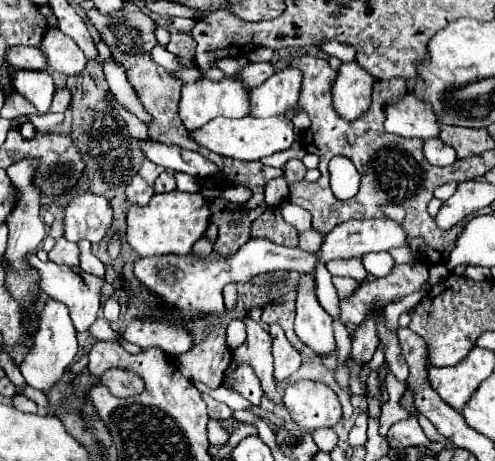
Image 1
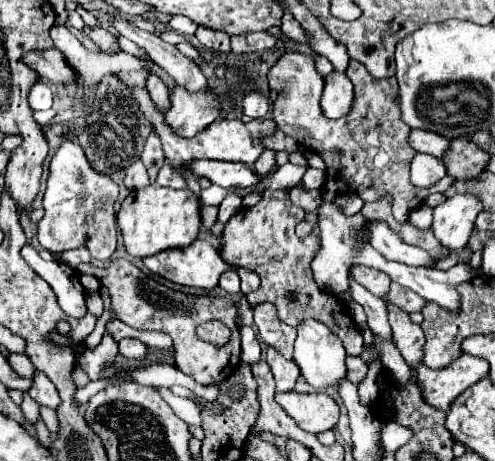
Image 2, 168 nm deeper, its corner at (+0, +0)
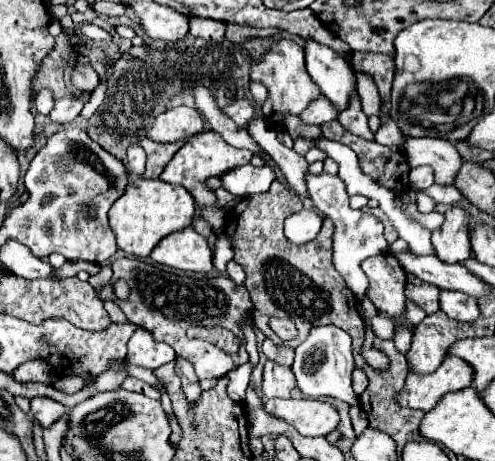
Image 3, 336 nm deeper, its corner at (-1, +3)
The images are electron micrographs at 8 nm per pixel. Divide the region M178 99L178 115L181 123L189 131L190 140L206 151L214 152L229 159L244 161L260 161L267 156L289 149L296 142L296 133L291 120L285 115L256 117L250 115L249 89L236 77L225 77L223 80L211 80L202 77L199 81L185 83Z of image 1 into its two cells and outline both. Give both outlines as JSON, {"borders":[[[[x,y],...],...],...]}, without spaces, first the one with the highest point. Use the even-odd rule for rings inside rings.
{"borders":[[[[202,77],[199,81],[185,83],[182,87],[178,99],[178,115],[187,131],[201,128],[217,117],[239,119],[250,115],[250,90],[236,77],[225,77],[223,80]]],[[[247,115],[239,119],[217,117],[207,122],[205,126],[189,131],[189,137],[198,147],[206,148],[206,151],[229,159],[252,162],[289,149],[297,137],[293,127],[293,122],[285,119],[285,115],[271,117]]]]}

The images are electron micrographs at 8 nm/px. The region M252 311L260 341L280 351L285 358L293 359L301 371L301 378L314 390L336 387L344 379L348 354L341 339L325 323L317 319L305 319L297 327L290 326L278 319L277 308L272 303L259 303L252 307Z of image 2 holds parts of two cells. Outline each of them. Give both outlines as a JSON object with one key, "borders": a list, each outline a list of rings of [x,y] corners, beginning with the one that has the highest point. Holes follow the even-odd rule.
{"borders":[[[[259,303],[252,307],[252,311],[260,341],[280,351],[285,358],[292,359],[297,337],[296,327],[278,319],[277,308],[272,303]]],[[[305,319],[296,327],[297,337],[294,342],[292,359],[297,363],[303,378],[314,390],[322,391],[328,387],[336,387],[346,375],[345,347],[325,323],[317,319]]]]}

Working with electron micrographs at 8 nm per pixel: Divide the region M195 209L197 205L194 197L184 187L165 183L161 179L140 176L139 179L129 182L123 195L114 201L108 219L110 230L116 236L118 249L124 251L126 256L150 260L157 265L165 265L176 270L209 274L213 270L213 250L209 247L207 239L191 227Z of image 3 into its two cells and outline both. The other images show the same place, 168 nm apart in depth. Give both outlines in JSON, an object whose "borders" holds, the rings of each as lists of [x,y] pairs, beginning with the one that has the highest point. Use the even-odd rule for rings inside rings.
{"borders":[[[[140,176],[129,182],[123,195],[114,201],[108,219],[118,249],[124,251],[126,256],[150,260],[150,255],[160,240],[192,225],[195,209],[197,205],[194,197],[184,187]]],[[[186,226],[160,240],[150,255],[150,261],[181,271],[209,274],[213,270],[213,250],[207,239]]]]}

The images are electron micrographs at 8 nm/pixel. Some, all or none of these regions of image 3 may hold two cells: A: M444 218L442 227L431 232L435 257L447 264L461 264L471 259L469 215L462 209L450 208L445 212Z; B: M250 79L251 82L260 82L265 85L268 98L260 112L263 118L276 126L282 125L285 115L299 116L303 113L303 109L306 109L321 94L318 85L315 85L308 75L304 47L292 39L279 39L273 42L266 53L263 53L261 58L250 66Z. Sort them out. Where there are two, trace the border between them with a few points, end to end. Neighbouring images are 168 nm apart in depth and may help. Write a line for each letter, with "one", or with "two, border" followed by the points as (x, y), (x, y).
A: one
B: one

